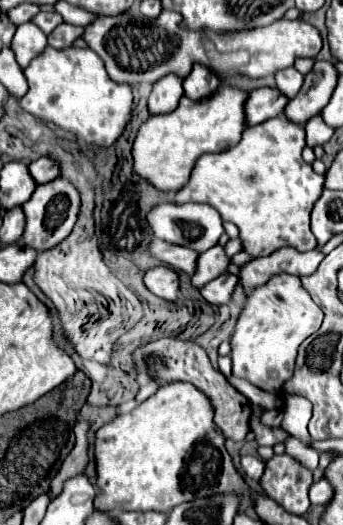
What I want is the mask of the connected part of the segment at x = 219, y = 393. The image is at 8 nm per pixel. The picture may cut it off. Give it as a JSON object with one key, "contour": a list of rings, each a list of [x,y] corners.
{"contour":[[[163,337],[149,341],[147,345],[137,347],[131,353],[131,359],[135,363],[135,371],[141,373],[141,369],[147,369],[147,375],[155,381],[171,383],[171,381],[187,381],[199,391],[203,391],[215,411],[215,425],[223,431],[225,439],[233,441],[243,441],[247,431],[249,431],[249,401],[217,371],[211,367],[207,353],[195,343],[195,341],[181,341],[177,337]]]}

